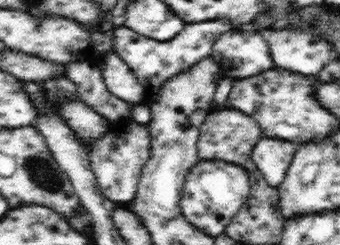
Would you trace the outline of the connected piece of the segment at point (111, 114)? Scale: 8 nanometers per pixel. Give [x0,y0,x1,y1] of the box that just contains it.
[66,62,132,122]

